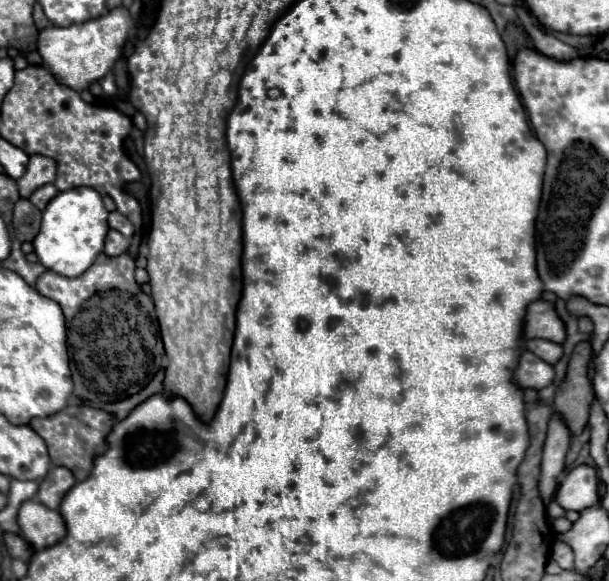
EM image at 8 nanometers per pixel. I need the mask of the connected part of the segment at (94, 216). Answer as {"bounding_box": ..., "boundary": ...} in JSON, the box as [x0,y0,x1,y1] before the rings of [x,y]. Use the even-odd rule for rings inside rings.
{"bounding_box":[34,187,108,277],"boundary":[[[76,187],[58,193],[42,213],[40,233],[34,237],[34,253],[38,261],[64,277],[82,275],[98,257],[104,247],[104,237],[108,233],[108,211],[96,189]]]}

